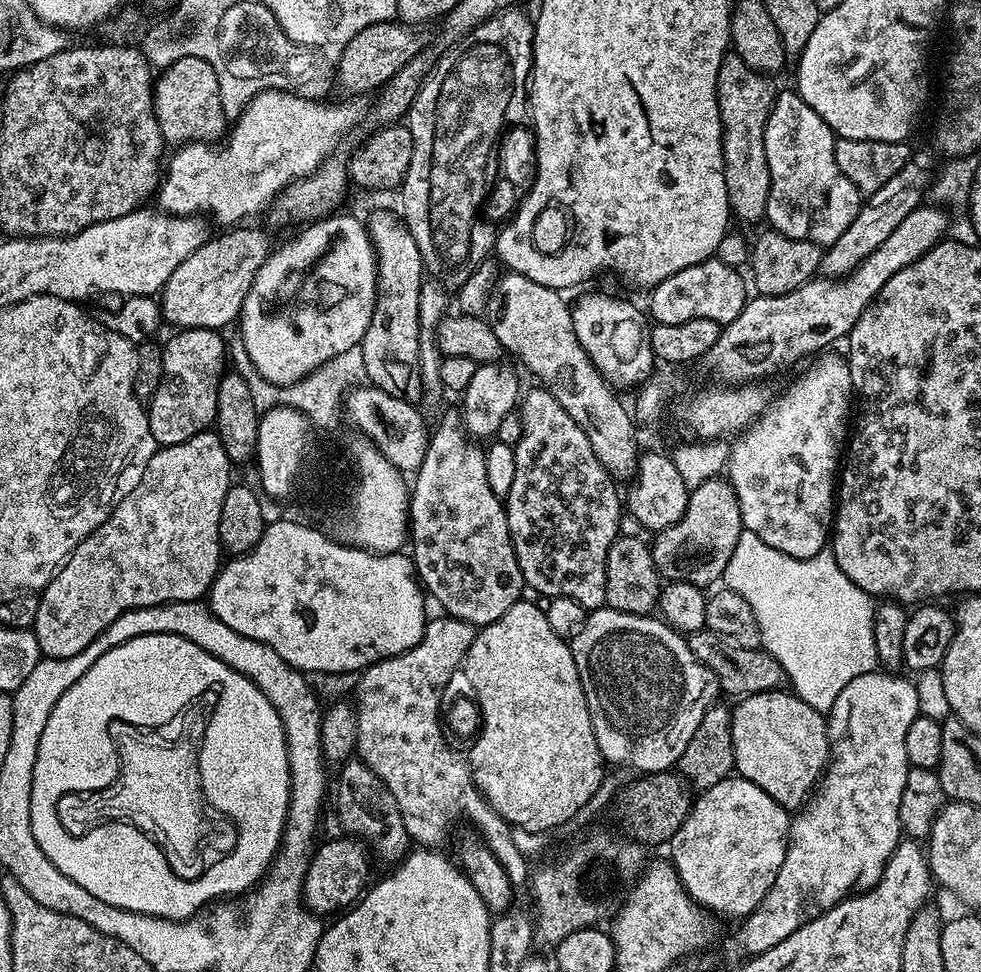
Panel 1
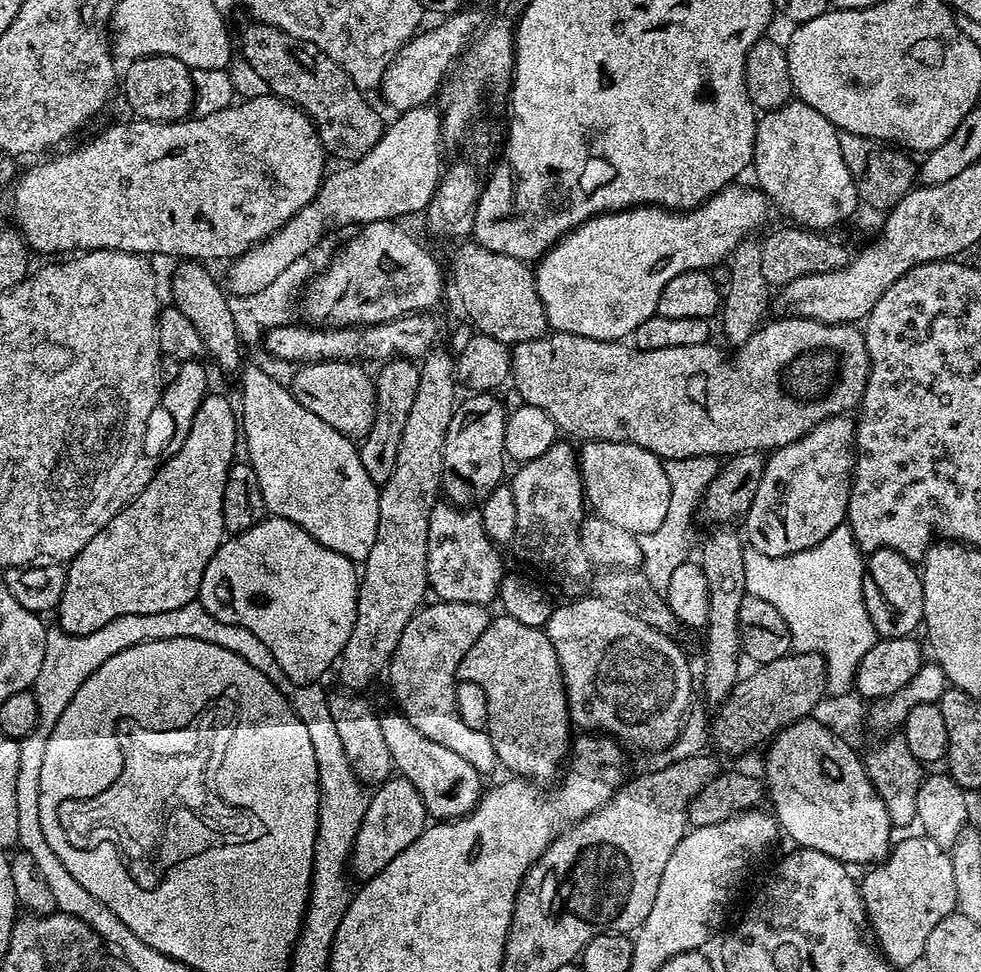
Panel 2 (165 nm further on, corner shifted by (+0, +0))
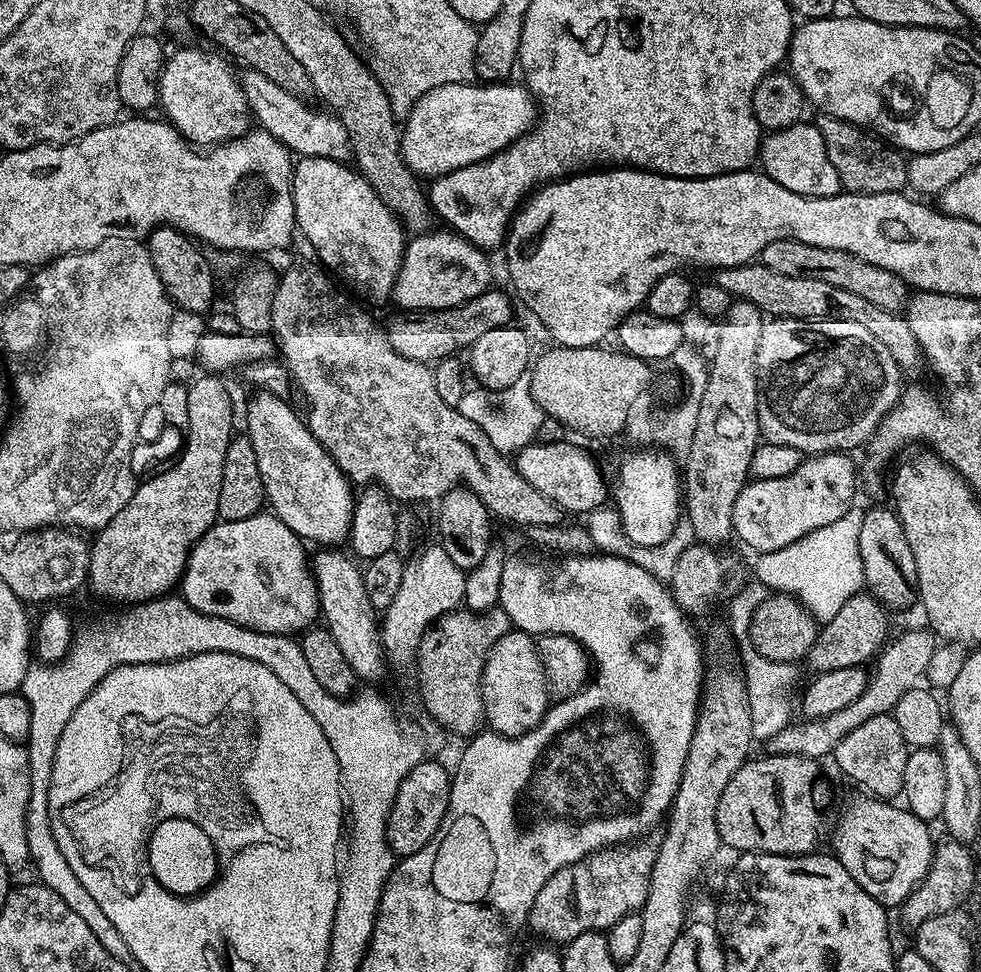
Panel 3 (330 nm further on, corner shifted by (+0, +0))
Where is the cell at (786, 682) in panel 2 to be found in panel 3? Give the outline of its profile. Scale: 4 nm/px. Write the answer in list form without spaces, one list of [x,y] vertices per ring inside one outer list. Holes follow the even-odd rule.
[[[864,590],[857,592],[850,598],[850,602],[846,602],[846,606],[842,606],[842,610],[838,610],[838,614],[834,614],[834,618],[823,621],[822,627],[817,631],[814,646],[807,654],[806,664],[809,664],[813,668],[811,671],[816,674],[867,665],[867,660],[871,661],[884,648],[889,639],[888,615],[890,615],[889,609],[873,595]]]

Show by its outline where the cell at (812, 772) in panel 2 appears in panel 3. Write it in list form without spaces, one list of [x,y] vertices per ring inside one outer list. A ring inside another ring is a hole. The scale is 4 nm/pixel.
[[[860,794],[857,800],[849,802],[848,809],[841,814],[840,821],[836,824],[836,833],[832,836],[832,844],[836,847],[834,855],[842,862],[850,878],[854,878],[854,882],[858,882],[858,886],[862,886],[862,890],[866,890],[870,898],[874,898],[888,910],[899,909],[905,898],[926,878],[934,851],[934,836],[928,833],[929,825],[909,812],[907,807],[895,808],[892,804],[895,803],[884,798],[869,798]]]

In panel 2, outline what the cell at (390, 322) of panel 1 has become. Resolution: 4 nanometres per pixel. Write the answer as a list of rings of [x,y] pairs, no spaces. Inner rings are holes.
[[[393,358],[381,368],[384,369],[374,376],[376,417],[372,429],[358,444],[362,467],[379,486],[390,482],[390,474],[394,474],[394,466],[398,462],[398,446],[402,446],[402,430],[406,430],[406,418],[410,414],[410,406],[414,406],[420,377],[419,367],[408,358]]]

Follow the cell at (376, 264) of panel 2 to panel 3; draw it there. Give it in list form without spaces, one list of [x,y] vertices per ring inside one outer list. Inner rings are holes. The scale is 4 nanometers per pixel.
[[[451,230],[436,231],[413,235],[405,243],[391,294],[393,301],[408,308],[404,310],[442,312],[446,308],[458,308],[493,287],[492,264],[484,257],[485,249],[474,247],[464,236],[457,236]]]

